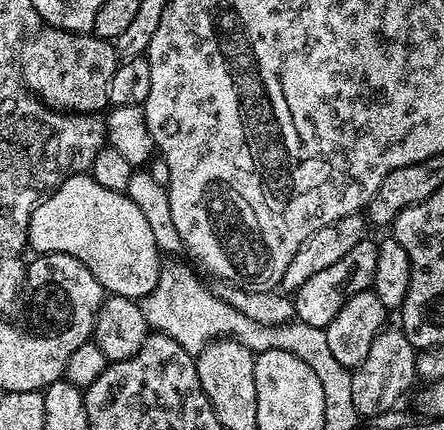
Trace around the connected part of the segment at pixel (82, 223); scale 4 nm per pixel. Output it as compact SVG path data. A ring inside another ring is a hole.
M69 174L62 185L46 200L41 200L30 215L27 244L34 253L68 254L82 263L113 296L140 301L147 297L159 282L162 252L157 247L151 226L138 205L126 193L111 191L96 183L90 174Z

